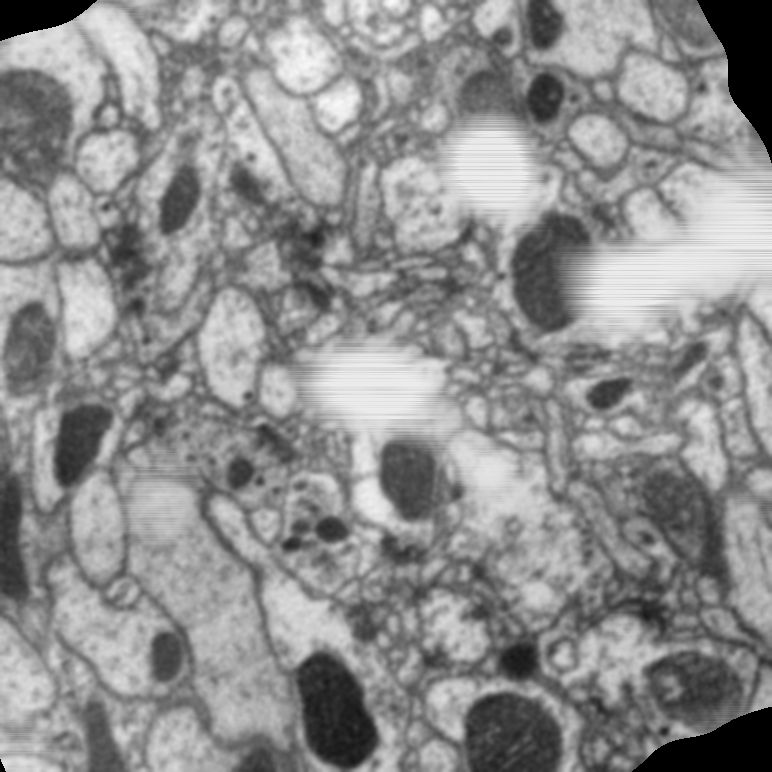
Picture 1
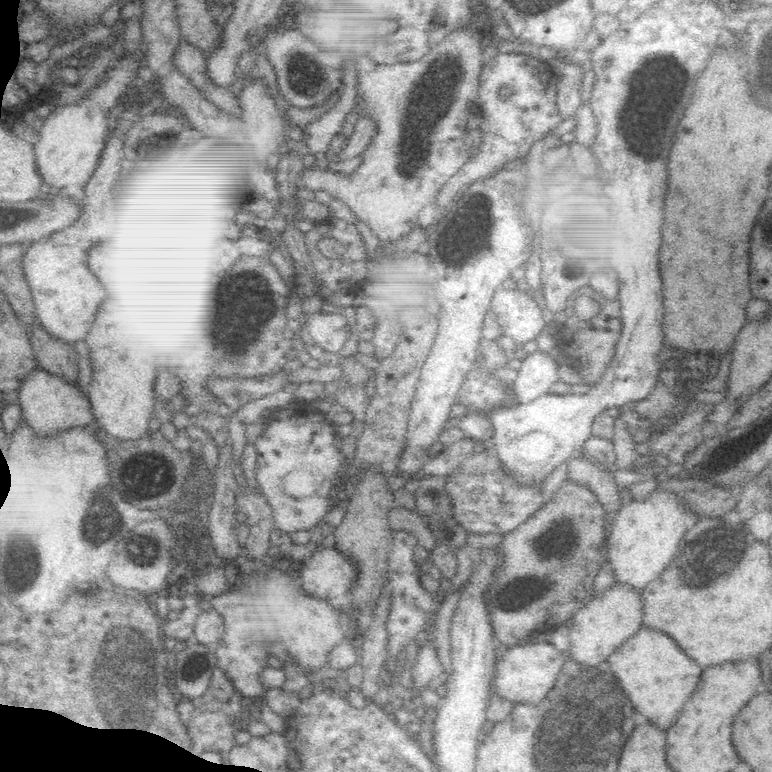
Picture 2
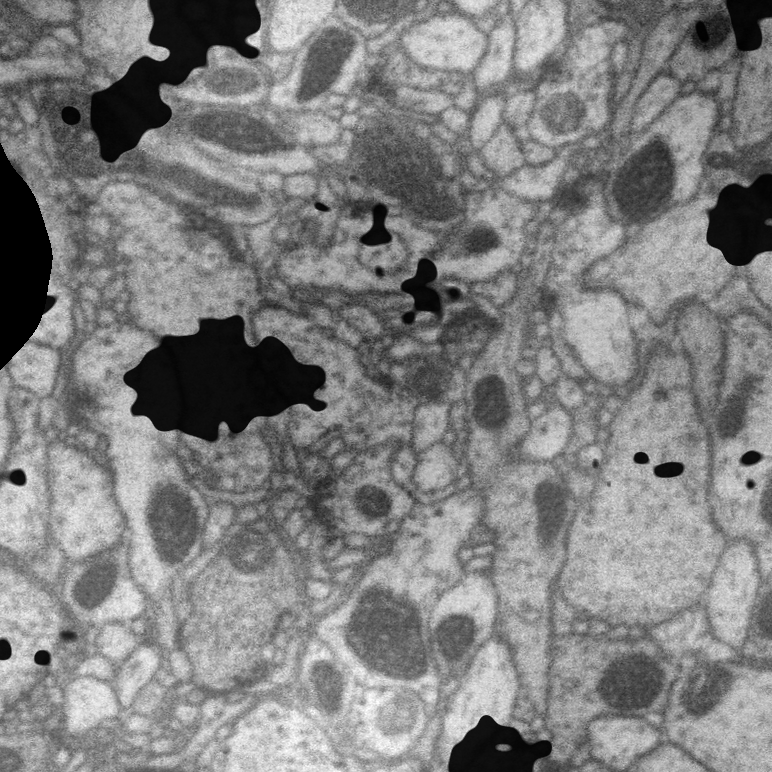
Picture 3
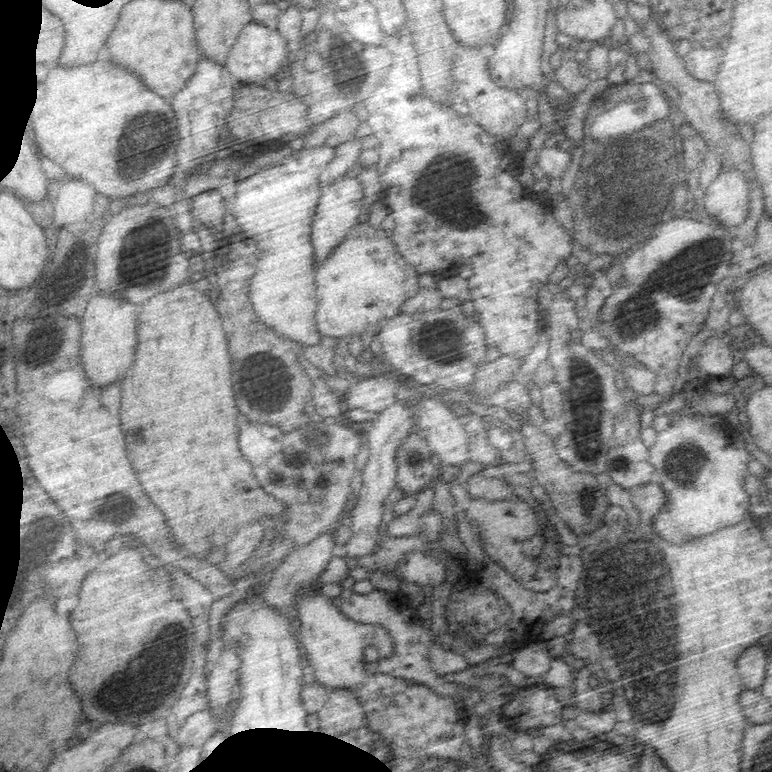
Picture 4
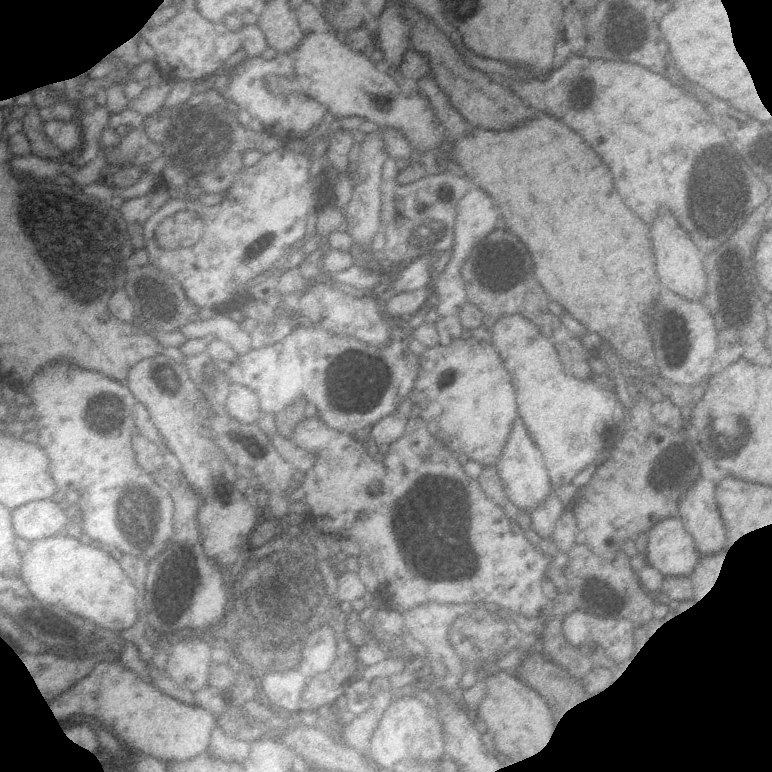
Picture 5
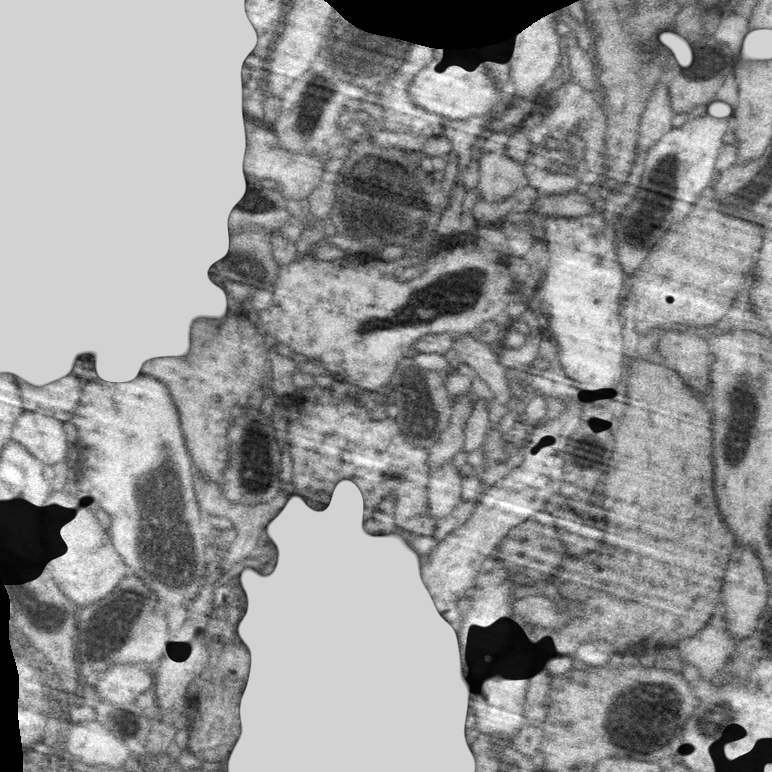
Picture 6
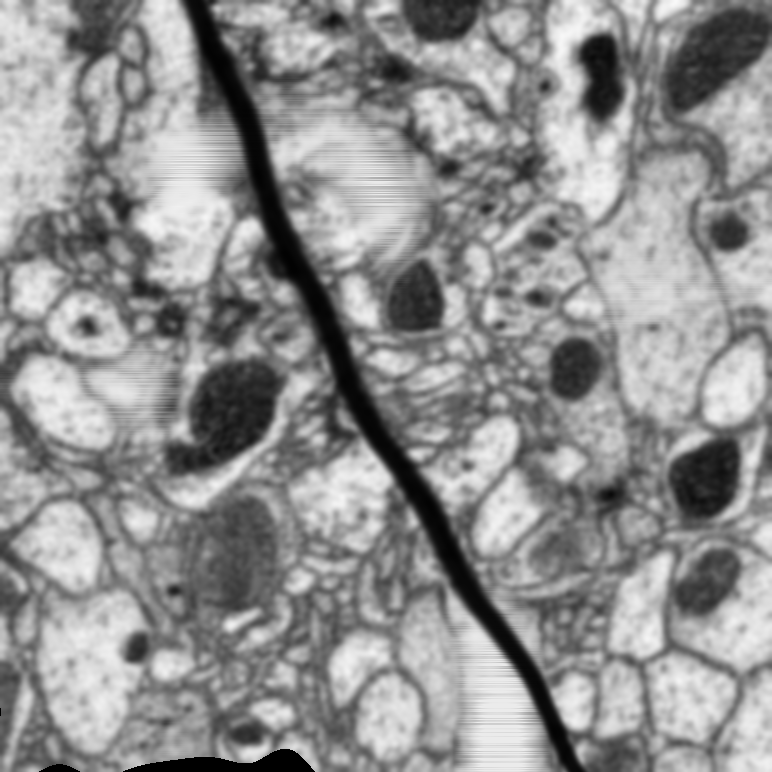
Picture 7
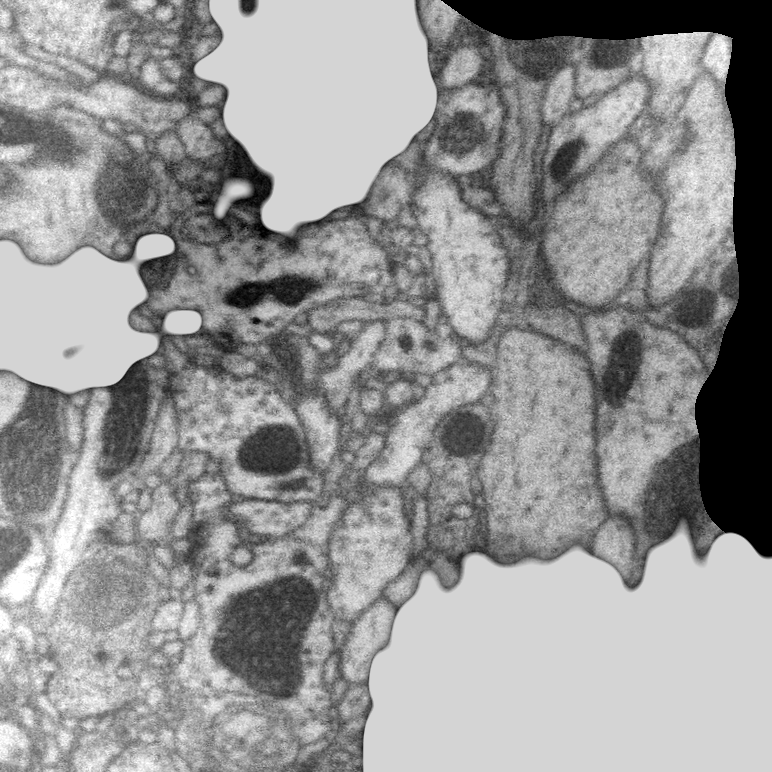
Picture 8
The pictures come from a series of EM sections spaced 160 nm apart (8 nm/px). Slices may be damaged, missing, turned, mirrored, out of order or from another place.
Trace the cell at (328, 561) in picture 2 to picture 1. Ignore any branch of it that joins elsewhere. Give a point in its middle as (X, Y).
(335, 108)

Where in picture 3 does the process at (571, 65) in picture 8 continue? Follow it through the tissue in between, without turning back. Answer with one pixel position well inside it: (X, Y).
(661, 93)

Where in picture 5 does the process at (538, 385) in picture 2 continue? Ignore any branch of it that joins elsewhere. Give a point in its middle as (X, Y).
(465, 394)

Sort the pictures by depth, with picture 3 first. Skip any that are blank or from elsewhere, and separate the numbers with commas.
3, 6, 8, 5, 4, 7, 1, 2

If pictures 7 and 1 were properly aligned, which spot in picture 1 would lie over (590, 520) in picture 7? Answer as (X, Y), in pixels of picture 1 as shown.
(158, 326)

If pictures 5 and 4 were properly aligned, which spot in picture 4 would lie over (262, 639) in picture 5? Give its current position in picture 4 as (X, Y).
(655, 162)

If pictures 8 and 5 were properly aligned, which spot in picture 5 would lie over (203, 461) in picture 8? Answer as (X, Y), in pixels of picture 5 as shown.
(294, 430)

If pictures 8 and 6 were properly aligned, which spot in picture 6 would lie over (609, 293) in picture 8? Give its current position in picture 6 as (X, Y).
(725, 293)

